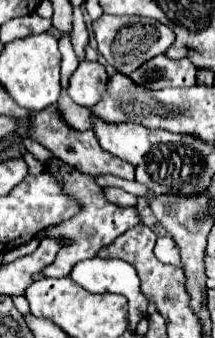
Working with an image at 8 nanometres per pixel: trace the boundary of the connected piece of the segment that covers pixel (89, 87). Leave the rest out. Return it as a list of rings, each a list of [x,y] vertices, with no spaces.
[[[80,61],[68,81],[68,95],[82,107],[92,107],[106,89],[108,73],[98,61]]]

